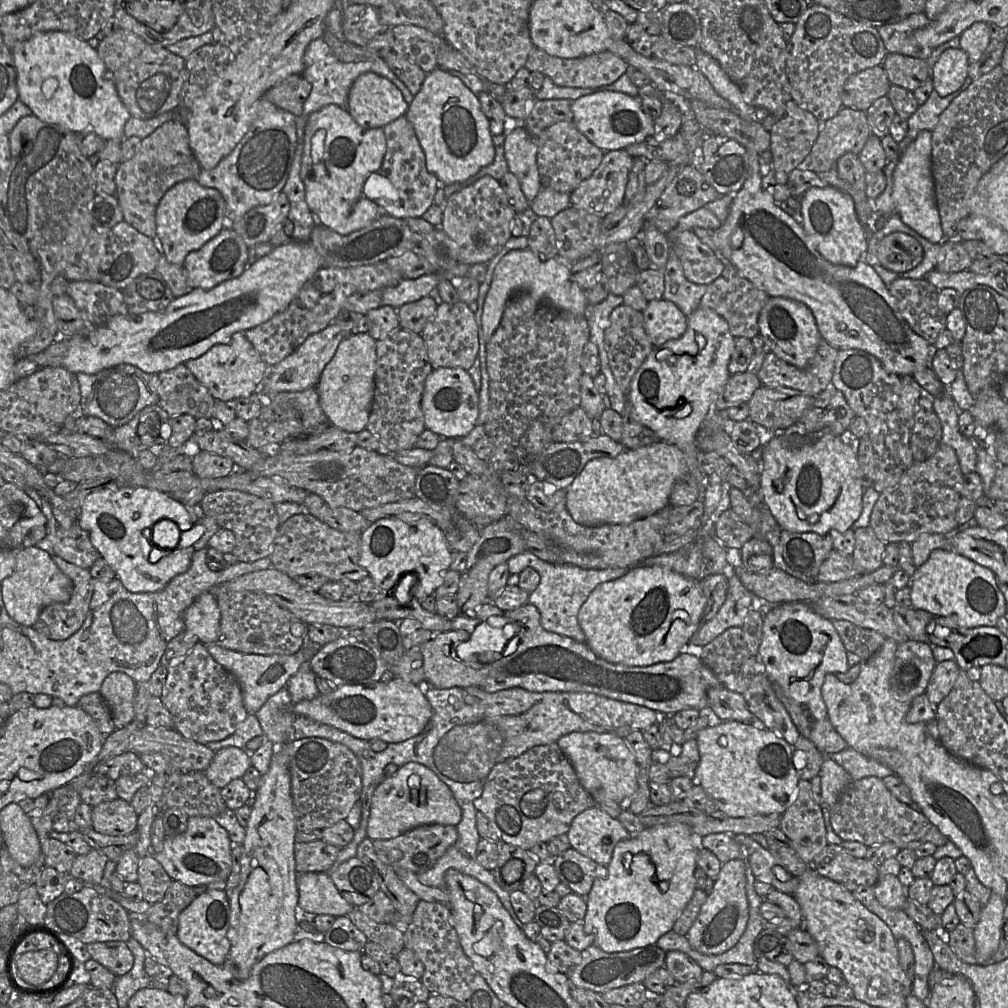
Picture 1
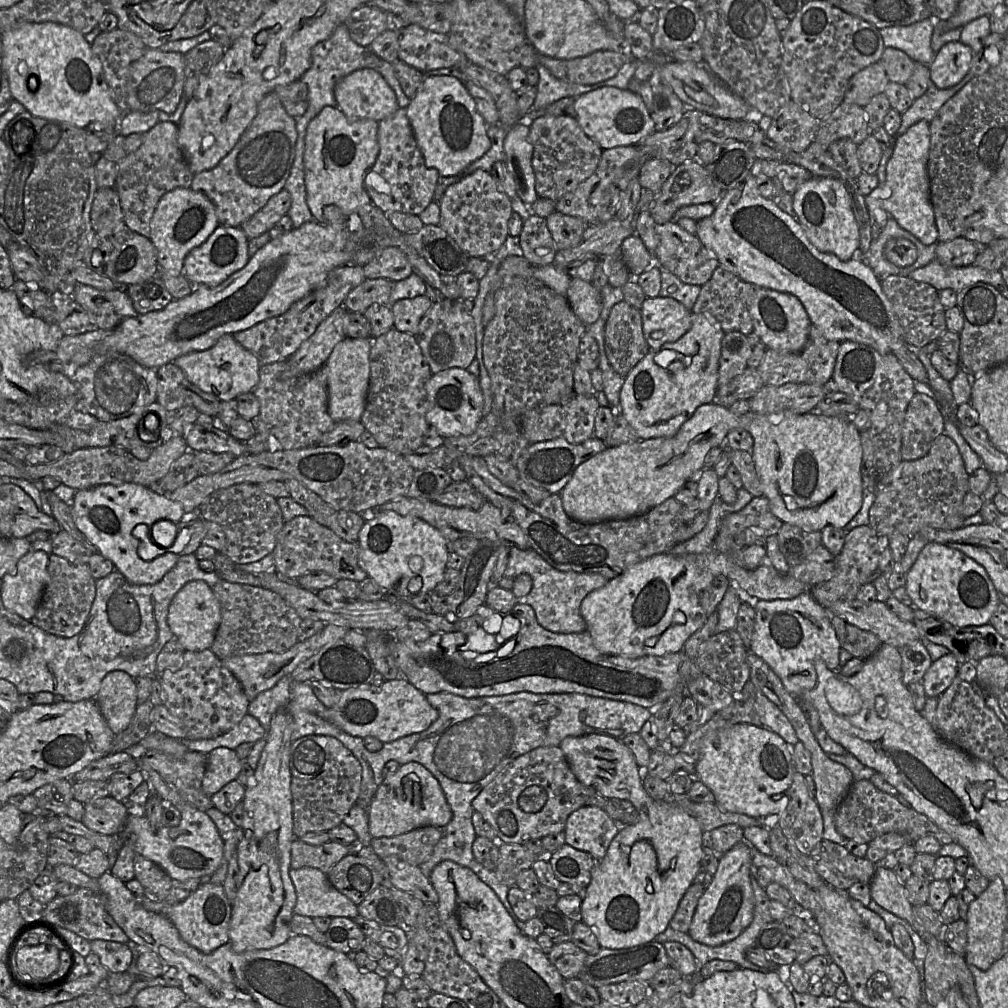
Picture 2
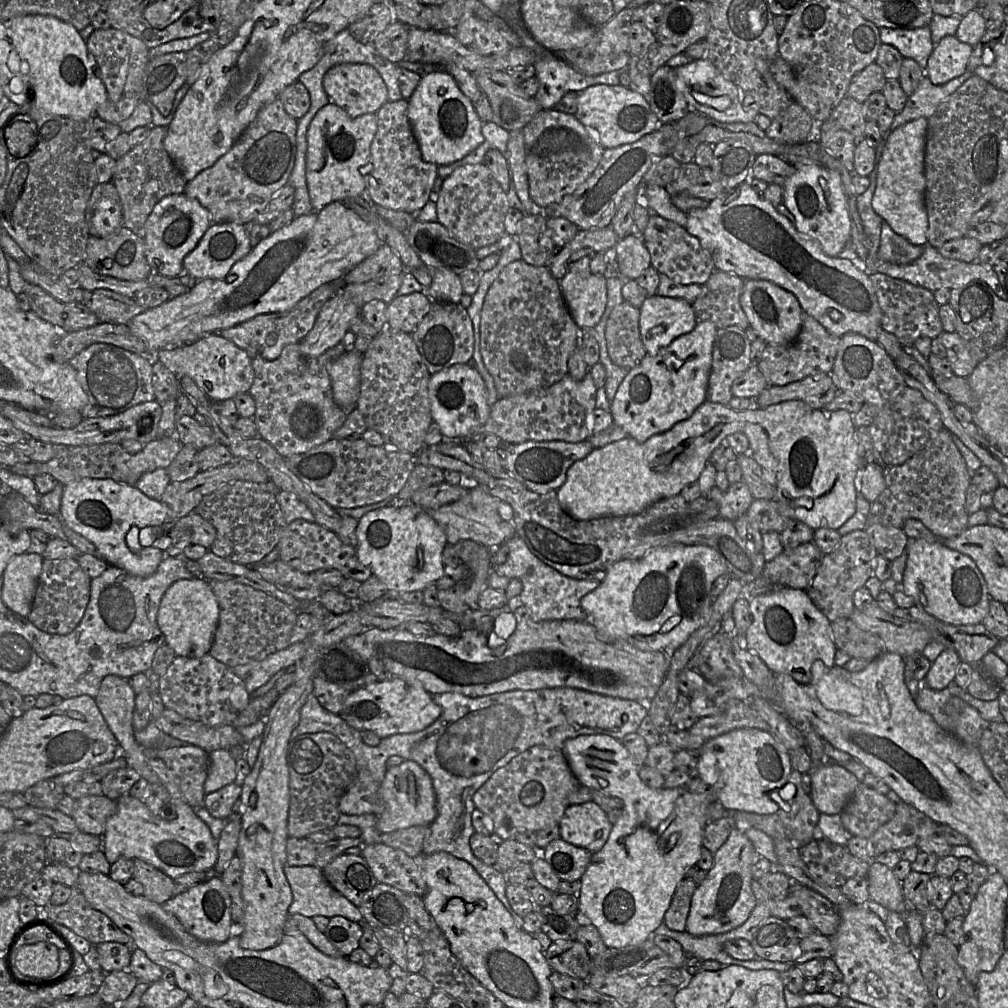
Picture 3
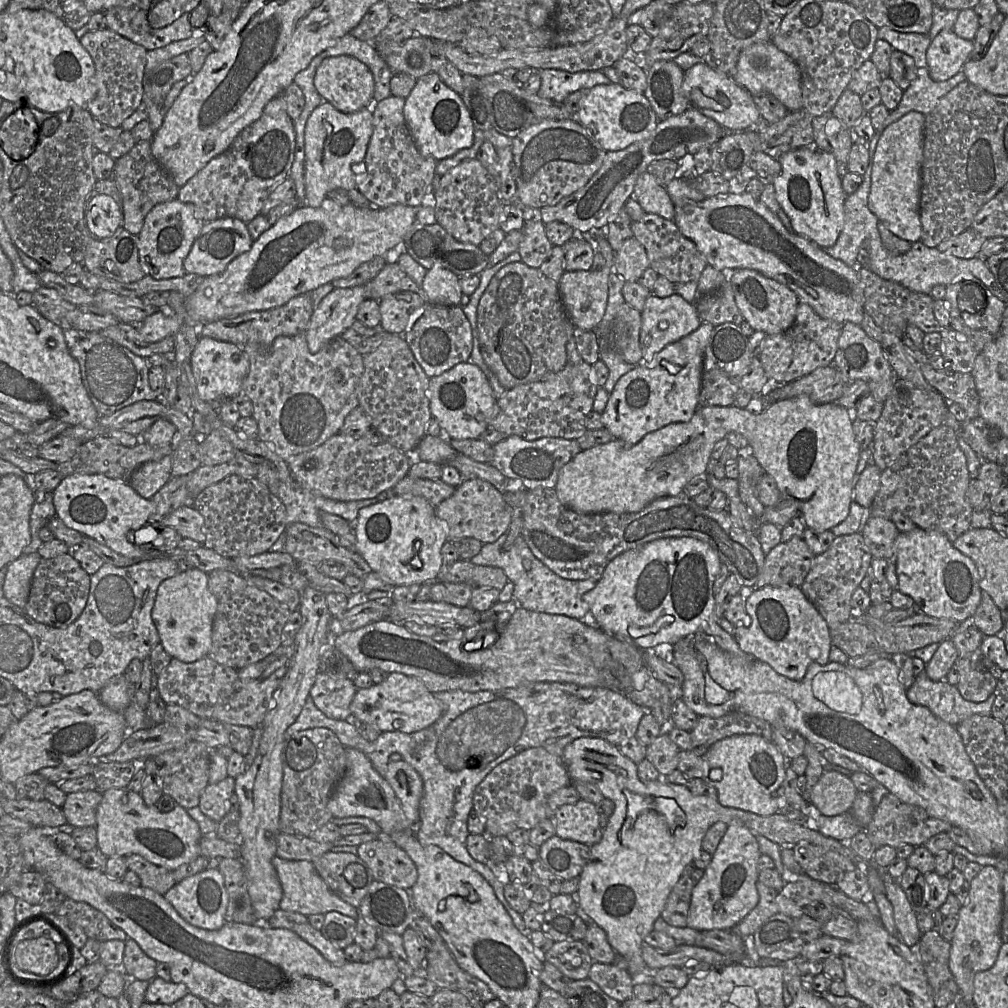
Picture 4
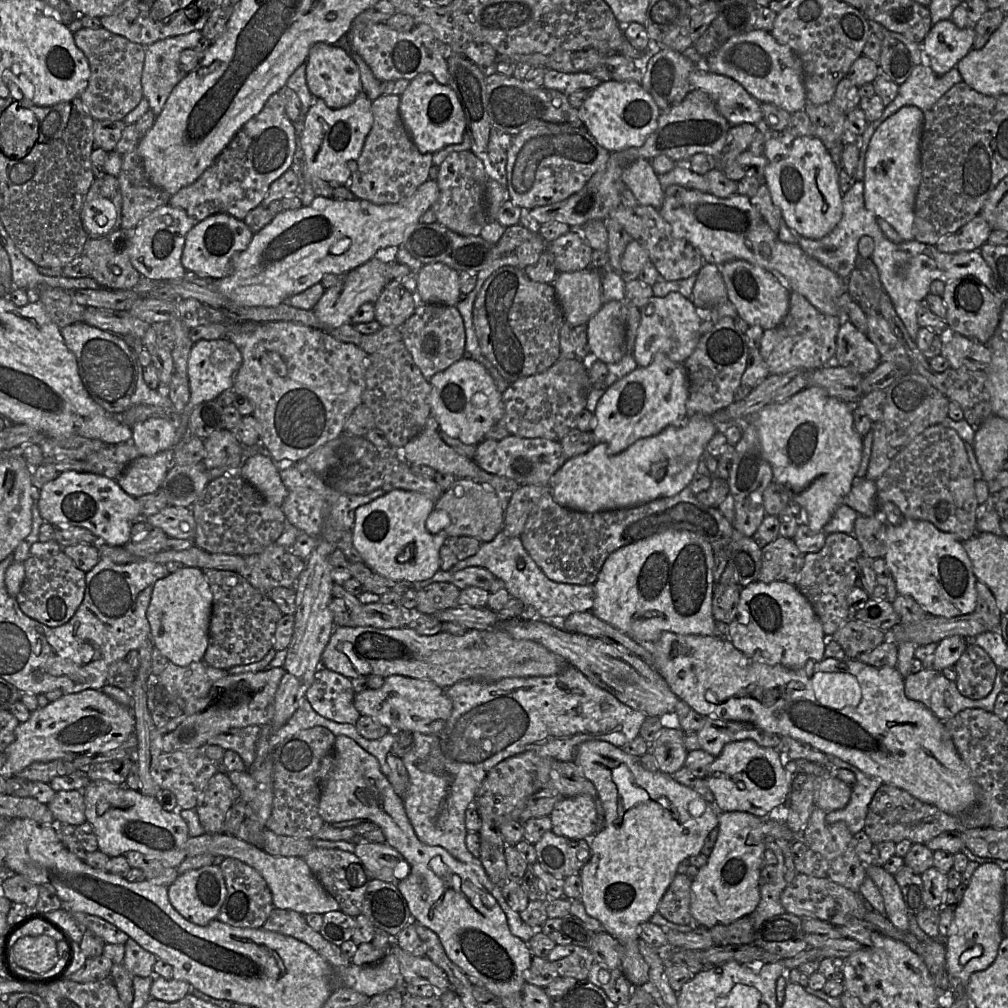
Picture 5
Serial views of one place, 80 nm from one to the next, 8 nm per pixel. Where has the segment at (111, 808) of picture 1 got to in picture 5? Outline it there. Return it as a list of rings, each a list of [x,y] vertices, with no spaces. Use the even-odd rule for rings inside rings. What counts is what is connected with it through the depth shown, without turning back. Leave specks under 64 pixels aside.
[[[63,790],[56,792],[53,799],[47,803],[55,821],[78,826],[86,821],[84,796],[78,790]]]

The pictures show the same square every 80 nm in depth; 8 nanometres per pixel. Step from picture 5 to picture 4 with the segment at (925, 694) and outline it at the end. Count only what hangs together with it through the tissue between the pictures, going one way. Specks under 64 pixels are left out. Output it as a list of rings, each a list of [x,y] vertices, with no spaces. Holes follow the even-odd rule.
[[[925,670],[915,677],[912,686],[906,690],[911,703],[928,708],[936,717],[954,727],[973,715],[991,716],[999,694],[996,689],[984,702],[967,701],[956,686],[946,680],[932,681]]]

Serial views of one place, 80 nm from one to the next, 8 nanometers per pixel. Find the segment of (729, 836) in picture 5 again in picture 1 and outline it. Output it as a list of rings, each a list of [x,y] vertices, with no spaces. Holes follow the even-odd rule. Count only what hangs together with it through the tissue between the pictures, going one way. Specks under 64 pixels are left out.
[[[733,859],[721,866],[713,891],[708,894],[685,936],[696,951],[707,955],[719,955],[736,945],[746,929],[748,918],[745,864],[740,859]]]

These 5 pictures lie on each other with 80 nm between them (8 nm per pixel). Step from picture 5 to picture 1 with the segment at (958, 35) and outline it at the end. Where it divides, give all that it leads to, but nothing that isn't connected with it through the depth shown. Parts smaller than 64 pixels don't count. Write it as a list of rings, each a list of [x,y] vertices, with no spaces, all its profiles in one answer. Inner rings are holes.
[[[948,48],[933,64],[932,80],[934,90],[945,97],[961,88],[968,77],[969,59],[959,48]]]

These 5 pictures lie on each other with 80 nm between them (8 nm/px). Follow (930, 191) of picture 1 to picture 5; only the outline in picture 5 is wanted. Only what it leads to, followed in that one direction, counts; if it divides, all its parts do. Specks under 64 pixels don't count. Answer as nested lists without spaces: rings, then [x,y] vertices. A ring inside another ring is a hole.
[[[904,106],[888,117],[873,133],[865,157],[864,202],[865,208],[876,217],[885,219],[904,241],[914,240],[914,206],[921,182],[920,141],[924,113],[916,106]]]

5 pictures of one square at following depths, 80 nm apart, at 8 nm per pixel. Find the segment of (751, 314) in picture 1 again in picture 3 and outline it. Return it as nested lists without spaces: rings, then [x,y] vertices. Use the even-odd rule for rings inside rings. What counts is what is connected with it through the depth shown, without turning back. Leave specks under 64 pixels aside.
[[[715,269],[708,281],[702,285],[700,295],[691,305],[697,321],[712,322],[718,329],[737,326],[741,330],[745,331],[750,324],[740,304],[744,282],[745,280],[737,275]]]

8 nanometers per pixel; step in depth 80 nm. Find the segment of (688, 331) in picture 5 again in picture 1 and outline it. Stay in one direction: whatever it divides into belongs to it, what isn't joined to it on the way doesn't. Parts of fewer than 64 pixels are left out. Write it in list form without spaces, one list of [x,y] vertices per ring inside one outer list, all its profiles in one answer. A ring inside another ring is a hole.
[[[669,300],[648,301],[642,313],[645,332],[654,347],[680,338],[687,329],[688,317]]]

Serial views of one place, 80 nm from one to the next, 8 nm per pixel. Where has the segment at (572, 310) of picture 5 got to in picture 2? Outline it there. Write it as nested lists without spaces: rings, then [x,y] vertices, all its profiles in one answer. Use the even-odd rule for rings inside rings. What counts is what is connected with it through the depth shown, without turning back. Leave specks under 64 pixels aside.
[[[572,278],[566,299],[575,315],[586,326],[593,324],[599,318],[602,309],[601,291],[592,282]]]

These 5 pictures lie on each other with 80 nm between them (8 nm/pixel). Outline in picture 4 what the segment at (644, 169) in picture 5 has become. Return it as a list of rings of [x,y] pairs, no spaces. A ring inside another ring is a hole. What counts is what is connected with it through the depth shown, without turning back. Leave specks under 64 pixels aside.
[[[645,171],[638,177],[632,195],[645,213],[657,214],[674,221],[675,205],[666,188],[650,172]]]

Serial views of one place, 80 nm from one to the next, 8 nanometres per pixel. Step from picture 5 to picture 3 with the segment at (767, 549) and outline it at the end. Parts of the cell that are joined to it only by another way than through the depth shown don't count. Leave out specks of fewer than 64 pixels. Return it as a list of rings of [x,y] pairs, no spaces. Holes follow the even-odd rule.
[[[813,542],[801,544],[793,549],[784,549],[773,560],[765,563],[761,575],[774,586],[805,590],[813,580],[823,556]]]

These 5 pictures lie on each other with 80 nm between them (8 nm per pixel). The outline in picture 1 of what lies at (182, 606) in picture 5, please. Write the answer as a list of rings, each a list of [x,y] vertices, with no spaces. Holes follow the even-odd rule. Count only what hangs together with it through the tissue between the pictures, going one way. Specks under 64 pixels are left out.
[[[209,591],[200,594],[184,613],[185,629],[195,634],[200,643],[215,643],[220,629],[220,610]]]

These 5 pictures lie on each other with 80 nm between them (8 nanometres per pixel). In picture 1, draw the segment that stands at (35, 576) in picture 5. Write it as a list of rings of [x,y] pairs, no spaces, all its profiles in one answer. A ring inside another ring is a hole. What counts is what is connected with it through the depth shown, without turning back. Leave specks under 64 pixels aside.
[[[51,557],[58,568],[73,582],[73,593],[66,603],[53,603],[39,614],[32,628],[51,640],[66,640],[84,624],[93,597],[92,576],[88,569]]]

